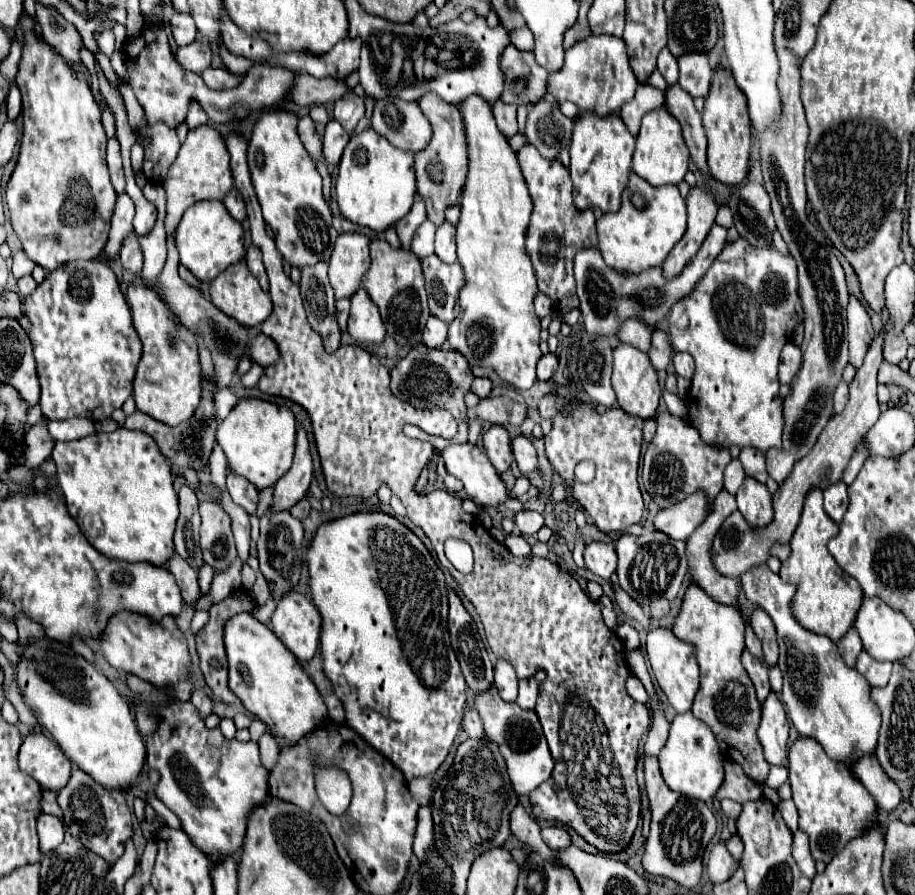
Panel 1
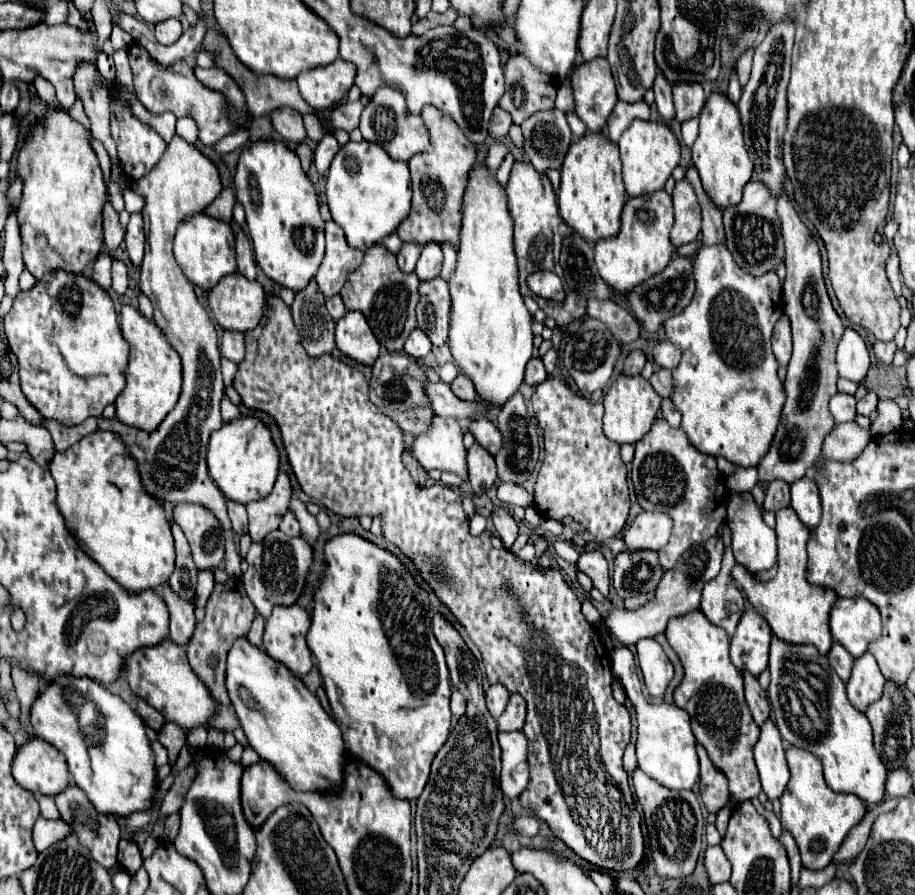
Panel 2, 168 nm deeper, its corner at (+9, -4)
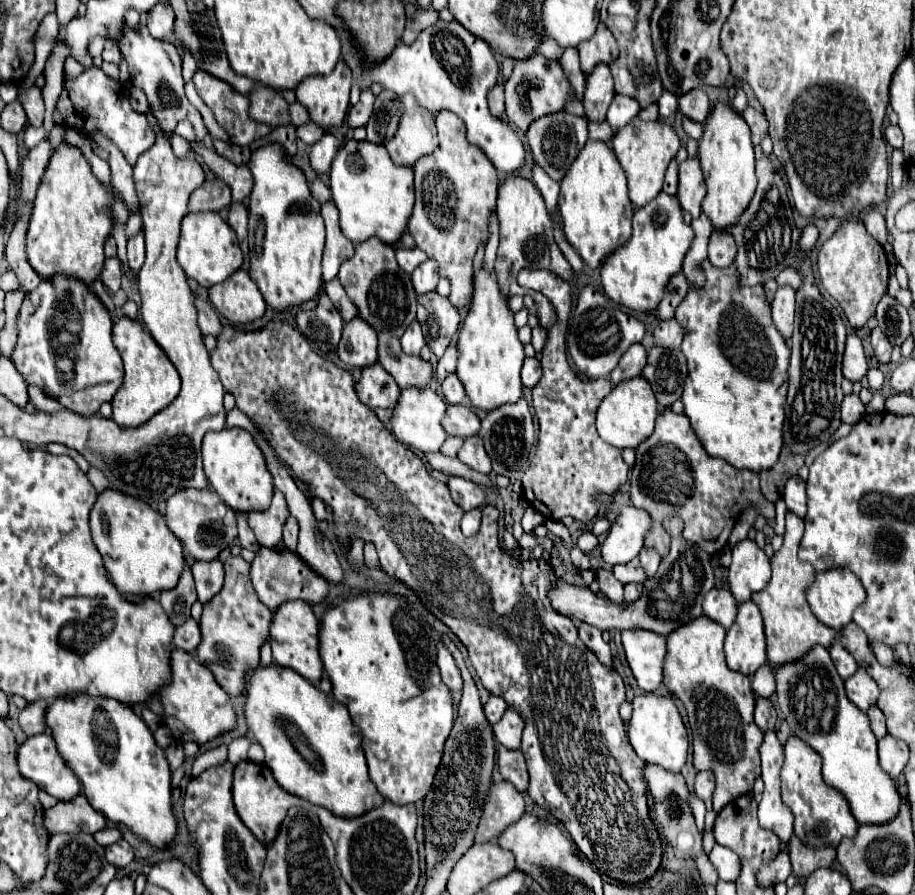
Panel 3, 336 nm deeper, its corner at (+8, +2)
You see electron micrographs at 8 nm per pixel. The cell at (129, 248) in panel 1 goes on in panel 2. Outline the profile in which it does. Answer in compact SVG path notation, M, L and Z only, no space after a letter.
M114 260L112 264L112 288L118 294L124 294L128 290L128 272L126 272L126 264L120 260Z

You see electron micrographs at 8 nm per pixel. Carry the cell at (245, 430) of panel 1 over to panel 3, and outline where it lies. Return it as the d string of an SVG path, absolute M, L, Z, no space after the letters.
M223 428L219 432L207 432L203 438L203 468L213 490L233 510L267 510L273 496L273 480L265 466L265 456L253 436L247 430Z

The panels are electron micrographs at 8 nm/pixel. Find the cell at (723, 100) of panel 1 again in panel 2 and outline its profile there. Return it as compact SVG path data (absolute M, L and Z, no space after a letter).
M712 92L704 112L700 112L700 134L692 146L692 162L700 174L700 182L712 204L720 210L736 206L742 200L742 190L752 178L752 160L744 148L742 124L738 108L724 94Z

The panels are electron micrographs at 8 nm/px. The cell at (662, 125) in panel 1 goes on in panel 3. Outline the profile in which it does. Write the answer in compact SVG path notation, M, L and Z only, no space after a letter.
M633 118L625 128L615 132L611 140L611 148L627 174L629 198L635 204L635 208L641 208L661 192L665 170L679 152L681 140L677 132L665 122L643 122L639 118Z

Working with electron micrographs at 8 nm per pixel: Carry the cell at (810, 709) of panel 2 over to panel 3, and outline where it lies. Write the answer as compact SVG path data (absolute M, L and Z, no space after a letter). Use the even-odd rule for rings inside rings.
M813 646L799 660L777 666L775 676L777 706L791 726L793 734L823 758L823 780L847 798L859 824L889 822L899 812L899 788L895 780L879 768L877 738L869 726L869 718L863 710L857 710L857 706L849 702L843 680L831 662L829 650L823 646ZM803 678L807 678L807 696L805 700L799 700L797 684ZM801 712L807 716L803 718ZM797 714L801 714L801 718L797 718Z

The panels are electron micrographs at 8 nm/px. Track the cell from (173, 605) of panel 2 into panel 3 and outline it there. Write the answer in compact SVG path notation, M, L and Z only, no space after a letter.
M187 618L181 626L175 628L175 636L173 636L173 646L185 652L193 652L197 648L201 640L199 634L199 624L193 618Z

